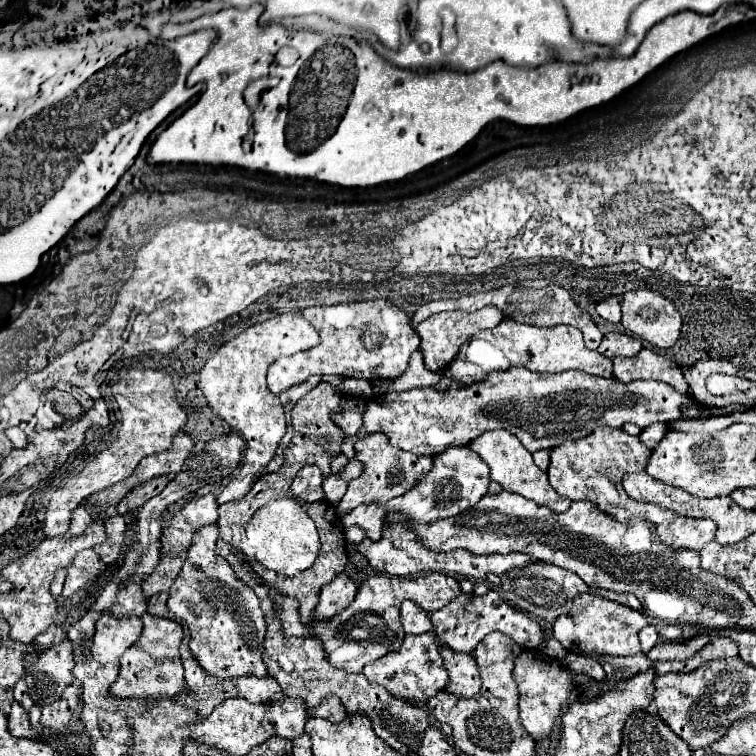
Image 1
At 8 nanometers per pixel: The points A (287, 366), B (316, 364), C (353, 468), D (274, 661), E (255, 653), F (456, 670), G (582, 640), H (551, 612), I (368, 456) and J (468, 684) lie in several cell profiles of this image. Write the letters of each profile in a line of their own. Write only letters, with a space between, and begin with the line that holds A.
A B
C
D
E
F J
G
H
I

